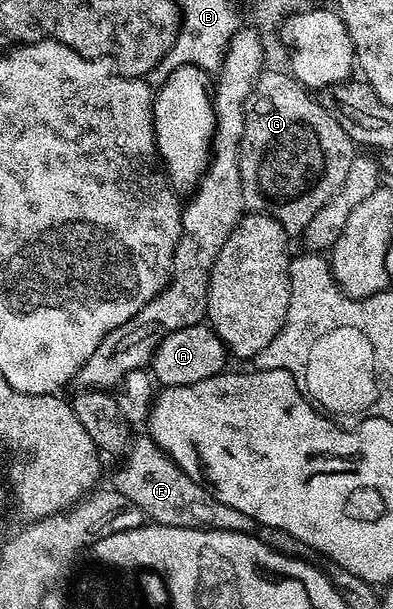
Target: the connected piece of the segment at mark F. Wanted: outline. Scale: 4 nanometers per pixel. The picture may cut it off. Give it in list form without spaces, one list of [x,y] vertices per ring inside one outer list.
[[[149,436],[135,438],[127,448],[122,467],[116,475],[114,489],[131,498],[145,513],[151,524],[159,527],[183,527],[184,529],[204,529],[205,531],[227,531],[228,533],[255,534],[256,524],[248,513],[224,505],[210,491],[210,488],[192,481],[188,473],[180,469],[165,455]]]

